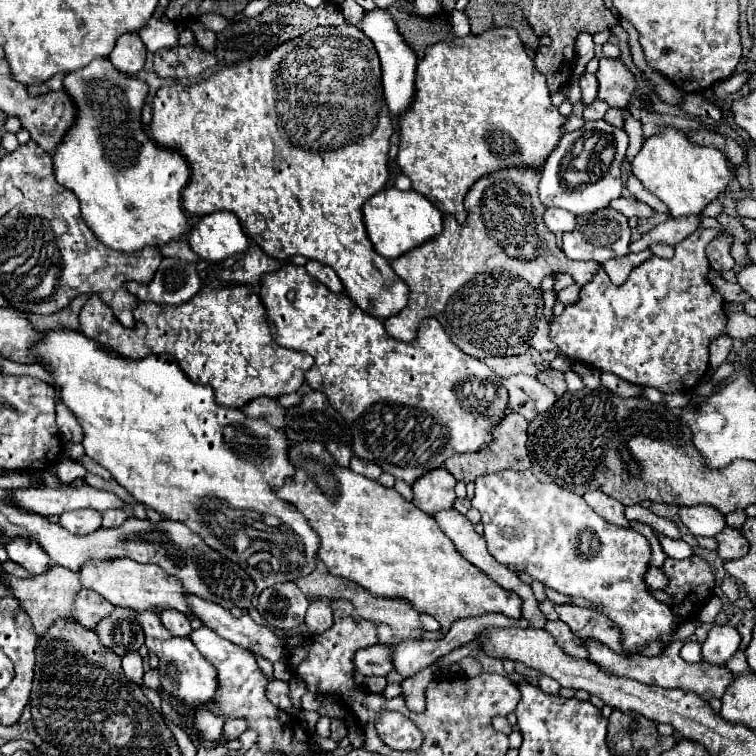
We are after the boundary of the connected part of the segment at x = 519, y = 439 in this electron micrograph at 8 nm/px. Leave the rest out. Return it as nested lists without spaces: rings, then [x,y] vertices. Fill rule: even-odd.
[[[510,410],[508,414],[504,414],[504,420],[500,420],[500,426],[496,426],[496,430],[492,430],[492,438],[496,438],[496,442],[492,442],[492,446],[482,446],[480,452],[476,452],[476,454],[454,454],[452,458],[448,458],[448,462],[444,462],[444,466],[456,480],[460,480],[464,484],[474,482],[482,474],[490,474],[490,472],[504,470],[504,468],[528,470],[530,458],[528,458],[528,450],[526,450],[526,438],[528,438],[526,428],[528,428],[526,418]]]

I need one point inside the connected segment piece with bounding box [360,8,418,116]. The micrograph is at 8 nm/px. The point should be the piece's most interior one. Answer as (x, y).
(398, 63)

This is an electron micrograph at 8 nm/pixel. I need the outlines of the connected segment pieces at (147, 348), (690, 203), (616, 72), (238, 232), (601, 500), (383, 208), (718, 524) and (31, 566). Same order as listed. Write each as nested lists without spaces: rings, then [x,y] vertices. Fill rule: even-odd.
[[[224,286],[218,290],[200,290],[192,300],[180,306],[160,306],[140,302],[136,308],[136,328],[124,328],[112,314],[112,310],[100,300],[98,294],[92,294],[84,308],[80,310],[80,326],[82,334],[96,340],[104,350],[130,358],[140,360],[150,354],[172,354],[184,374],[196,384],[210,384],[216,394],[216,402],[230,408],[242,408],[252,398],[270,396],[280,398],[284,394],[298,392],[306,370],[314,364],[314,358],[304,352],[294,352],[280,348],[266,324],[266,310],[260,298],[248,286]]]
[[[662,126],[656,134],[644,140],[640,152],[632,160],[632,172],[648,192],[656,194],[670,208],[674,218],[700,214],[734,178],[728,160],[720,150],[696,146],[688,140],[686,132],[672,126]]]
[[[600,58],[598,76],[598,100],[608,102],[610,108],[626,108],[632,92],[636,88],[636,80],[622,60]]]
[[[212,212],[198,218],[188,232],[188,244],[198,256],[212,262],[228,256],[240,258],[250,246],[232,212]]]
[[[586,492],[584,494],[584,500],[586,500],[586,504],[594,510],[594,512],[598,512],[602,518],[606,518],[610,524],[616,524],[616,526],[620,526],[620,528],[630,528],[630,522],[626,520],[626,516],[624,516],[624,506],[618,502],[618,500],[614,500],[614,498],[610,498],[608,494],[604,494],[604,492]]]
[[[398,188],[380,190],[378,194],[374,194],[364,202],[362,214],[364,214],[366,232],[372,246],[386,260],[394,260],[442,232],[440,210],[436,210],[436,206],[432,206],[428,198],[424,198],[422,194],[416,194],[414,190],[408,190],[408,192],[402,192]]]
[[[682,506],[678,516],[694,536],[716,536],[726,526],[724,516],[714,506]]]
[[[16,538],[10,544],[6,544],[4,548],[6,548],[10,560],[20,564],[22,568],[26,568],[32,576],[44,574],[52,566],[48,554],[44,554],[44,550],[36,542],[32,542],[32,540]]]

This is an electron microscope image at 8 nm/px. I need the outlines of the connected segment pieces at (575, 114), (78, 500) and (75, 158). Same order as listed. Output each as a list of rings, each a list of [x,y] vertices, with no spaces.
[[[582,102],[574,104],[572,114],[570,114],[570,116],[568,116],[568,120],[564,122],[564,132],[572,132],[572,130],[578,130],[580,126],[584,126],[584,120],[582,120],[582,110],[584,110]]]
[[[88,484],[80,488],[28,488],[28,490],[10,490],[10,498],[20,506],[30,512],[36,512],[40,516],[60,516],[68,510],[76,508],[94,508],[98,512],[106,510],[124,510],[126,502],[108,492],[108,490],[98,490]]]
[[[100,58],[80,70],[68,72],[64,78],[64,92],[76,106],[76,122],[68,128],[64,142],[52,156],[54,174],[58,184],[72,190],[80,200],[82,218],[96,238],[118,252],[136,252],[144,246],[160,246],[182,238],[188,220],[182,212],[180,196],[190,178],[190,166],[178,152],[156,146],[156,142],[152,142],[142,130],[140,116],[146,104],[148,84],[120,74],[108,58]]]

